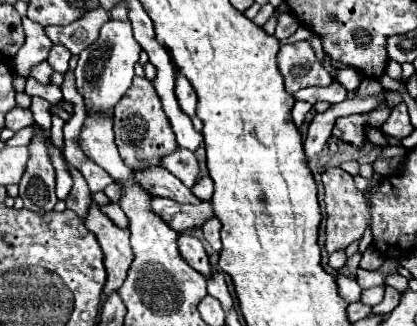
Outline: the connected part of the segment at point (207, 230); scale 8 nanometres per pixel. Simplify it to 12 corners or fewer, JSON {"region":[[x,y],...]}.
{"region":[[210,221],[202,227],[204,239],[220,251],[220,223]]}

